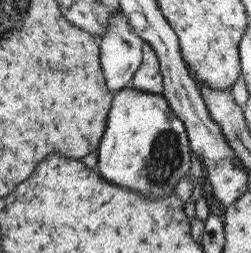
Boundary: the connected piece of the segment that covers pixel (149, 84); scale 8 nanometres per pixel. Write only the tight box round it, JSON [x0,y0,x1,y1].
[130,43,163,94]

